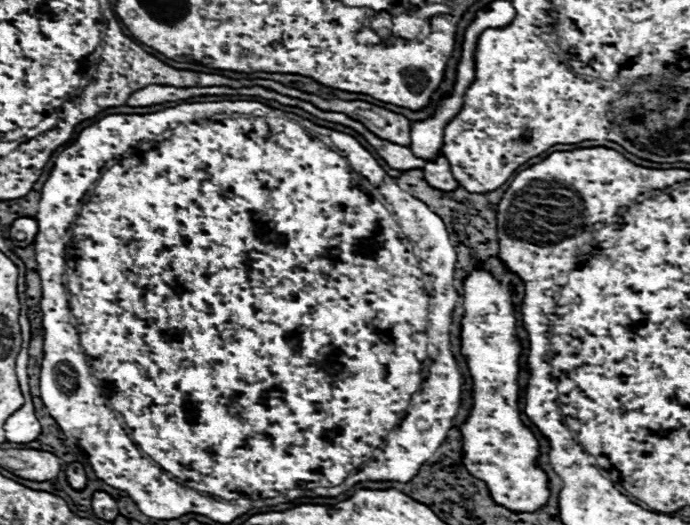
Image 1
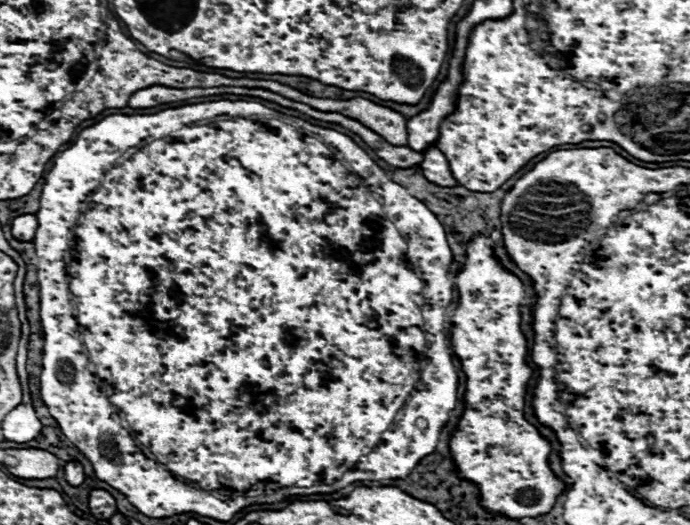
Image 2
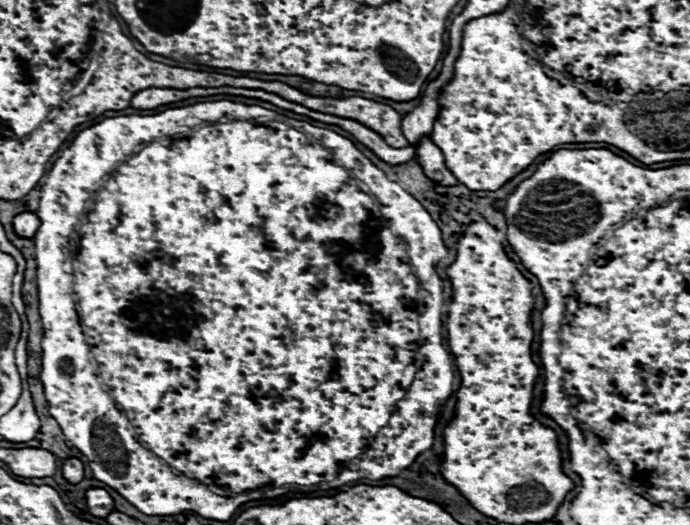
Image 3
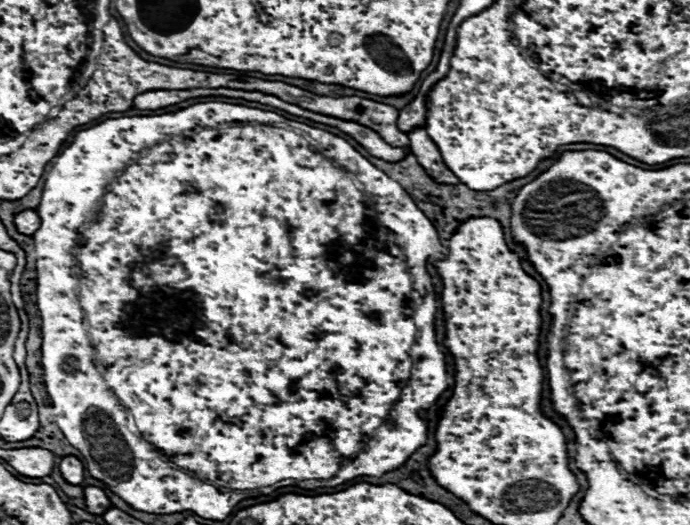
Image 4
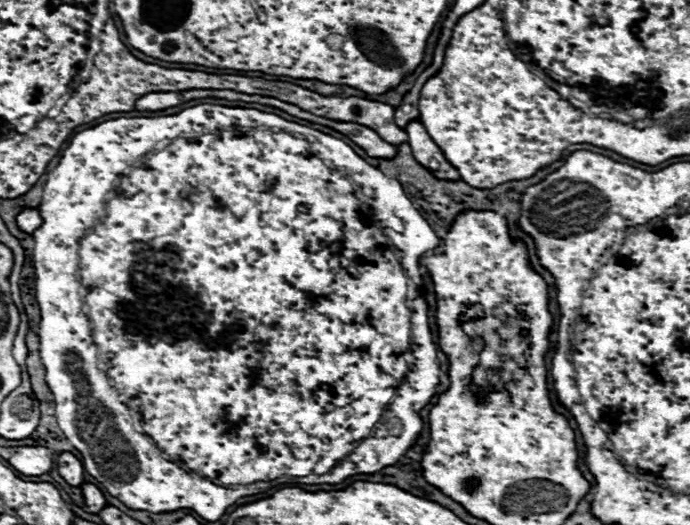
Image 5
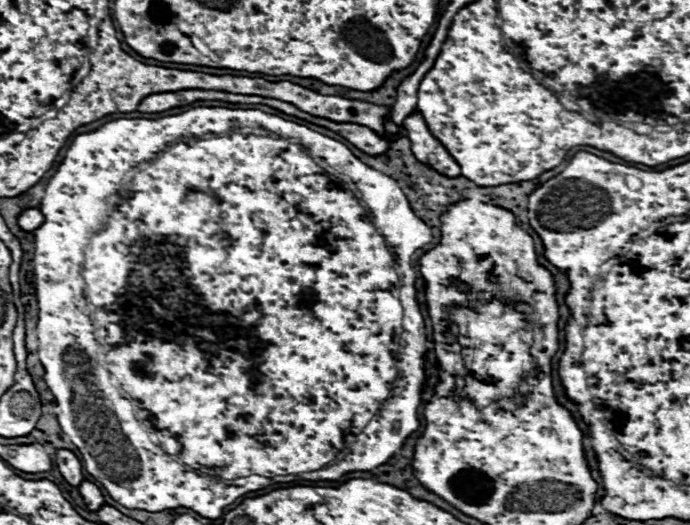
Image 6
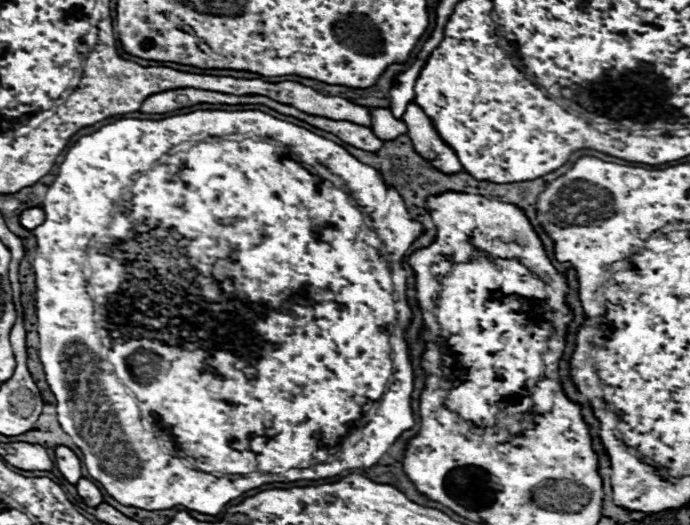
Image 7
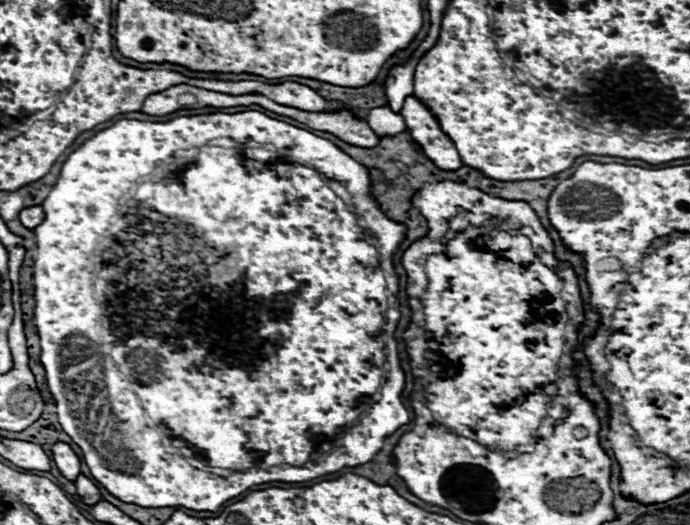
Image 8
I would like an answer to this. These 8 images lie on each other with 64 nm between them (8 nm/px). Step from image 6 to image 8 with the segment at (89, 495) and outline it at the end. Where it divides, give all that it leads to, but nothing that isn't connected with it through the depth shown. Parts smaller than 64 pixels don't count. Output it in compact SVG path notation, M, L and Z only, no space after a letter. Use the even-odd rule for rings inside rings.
M78 476L76 478L76 492L78 492L78 496L82 498L82 502L84 504L88 504L88 506L94 506L94 504L98 504L102 498L100 498L100 490L98 490L98 486L90 480L90 478L86 478L86 476Z

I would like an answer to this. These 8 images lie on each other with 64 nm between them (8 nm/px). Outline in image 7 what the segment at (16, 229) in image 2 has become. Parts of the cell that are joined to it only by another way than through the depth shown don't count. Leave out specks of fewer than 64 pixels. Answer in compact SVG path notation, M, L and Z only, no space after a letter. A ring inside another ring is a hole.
M28 208L20 214L20 226L26 230L34 230L44 222L44 210L42 208Z

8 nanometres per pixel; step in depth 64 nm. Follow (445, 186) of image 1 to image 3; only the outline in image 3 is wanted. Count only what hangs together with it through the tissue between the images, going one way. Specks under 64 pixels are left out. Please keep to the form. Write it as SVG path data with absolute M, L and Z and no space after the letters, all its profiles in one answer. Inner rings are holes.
M422 138L422 142L416 146L416 152L418 152L418 164L422 166L424 174L430 180L438 182L440 186L456 186L458 184L458 180L446 168L440 148L430 138Z

